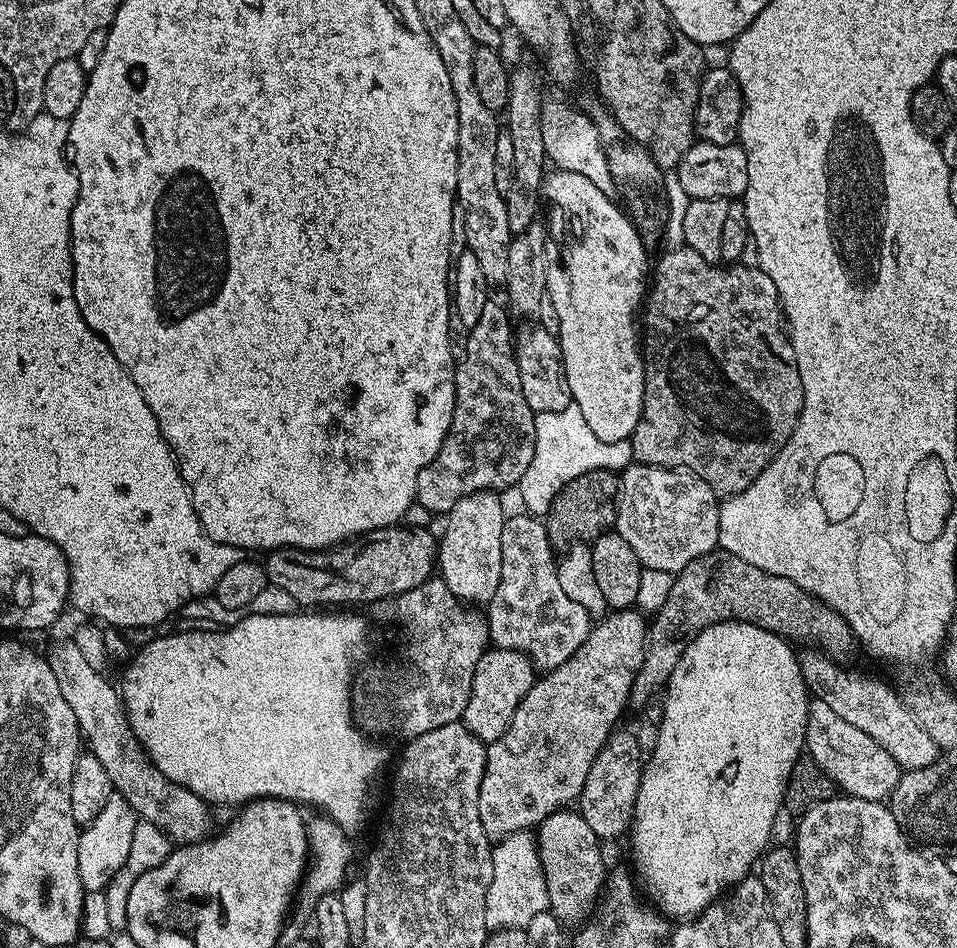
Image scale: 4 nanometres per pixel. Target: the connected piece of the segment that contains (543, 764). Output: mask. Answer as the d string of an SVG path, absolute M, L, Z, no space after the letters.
M616 610L611 614L605 615L593 627L592 633L588 636L588 641L584 643L580 649L575 652L569 660L564 662L562 666L547 671L544 676L533 683L530 691L522 698L522 702L516 708L516 713L512 716L511 722L508 724L508 729L487 745L486 755L484 758L484 777L482 778L482 786L478 790L478 818L482 818L482 830L486 830L489 841L504 842L515 832L520 832L523 828L528 828L535 825L537 822L549 816L552 812L557 812L579 797L581 790L584 789L586 782L586 774L590 774L590 766L594 762L597 754L604 749L604 744L608 737L612 735L616 725L616 719L620 716L620 711L624 707L629 707L630 697L632 694L632 679L636 676L636 672L640 668L640 663L644 657L644 638L646 635L646 620L639 611L636 610Z

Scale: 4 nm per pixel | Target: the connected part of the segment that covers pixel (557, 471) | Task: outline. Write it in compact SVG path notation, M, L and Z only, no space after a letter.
M575 406L557 412L539 413L534 434L534 458L530 458L530 466L526 466L526 474L522 474L518 485L520 500L524 503L523 511L541 518L547 517L560 491L574 482L574 478L599 468L623 470L631 463L631 443L623 440L611 444L594 438L594 430L586 426L586 418L582 418Z

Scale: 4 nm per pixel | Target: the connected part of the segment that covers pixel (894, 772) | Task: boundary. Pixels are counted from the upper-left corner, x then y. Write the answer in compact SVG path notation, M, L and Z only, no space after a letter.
M813 699L809 703L808 725L804 727L804 743L807 755L812 757L812 761L822 770L826 770L828 777L843 793L849 796L884 802L891 797L892 791L898 786L902 775L900 764L894 762L894 758L890 758L890 754L886 754L886 750L882 750L882 746L878 746L878 742L874 742L874 738L870 738L870 734L862 734L862 730L858 730L858 726L850 726L850 722L838 718L838 714L834 714L834 710L830 710L830 706L826 706L826 702Z

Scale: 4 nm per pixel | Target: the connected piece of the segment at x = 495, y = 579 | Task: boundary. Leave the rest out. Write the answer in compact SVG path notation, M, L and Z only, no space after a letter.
M475 492L455 504L447 513L446 528L437 551L438 572L448 590L463 603L489 603L501 581L501 530L506 519L502 504L492 492Z

